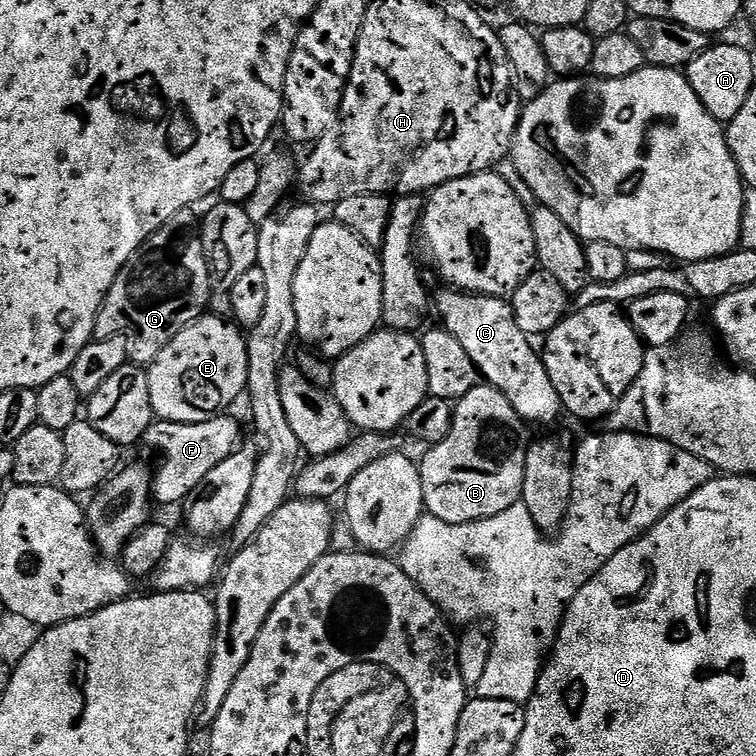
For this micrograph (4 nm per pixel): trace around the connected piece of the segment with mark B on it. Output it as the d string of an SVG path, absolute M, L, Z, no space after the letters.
M487 382L455 401L450 434L431 445L419 461L427 515L465 524L494 518L521 503L528 450L520 436L528 431L529 425L510 406L510 398Z

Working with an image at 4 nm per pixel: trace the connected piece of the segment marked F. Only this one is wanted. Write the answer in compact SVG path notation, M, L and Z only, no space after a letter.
M217 414L211 416L206 422L198 422L197 424L179 424L178 422L170 422L169 420L157 419L146 430L143 443L149 444L152 448L160 451L160 465L155 465L154 479L152 482L152 496L160 504L176 504L187 501L188 495L195 490L198 482L202 482L202 478L206 478L206 474L210 474L210 470L214 470L214 466L218 466L218 462L226 462L226 458L230 458L230 454L234 454L242 443L240 437L240 424L234 417L228 416L232 414Z

